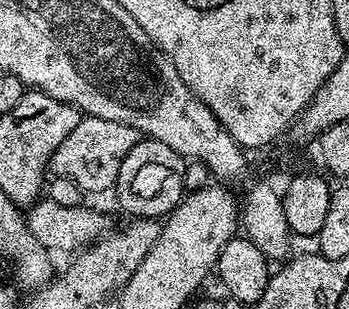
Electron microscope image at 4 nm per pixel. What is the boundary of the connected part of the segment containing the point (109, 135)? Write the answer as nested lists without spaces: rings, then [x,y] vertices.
[[[81,117],[78,128],[74,128],[74,132],[70,132],[70,136],[58,144],[58,152],[54,152],[52,157],[51,173],[74,180],[74,184],[78,184],[78,188],[89,195],[100,194],[103,190],[111,191],[118,180],[122,160],[126,160],[126,152],[130,152],[130,148],[134,148],[134,144],[141,140],[142,135],[130,128],[130,124]]]

